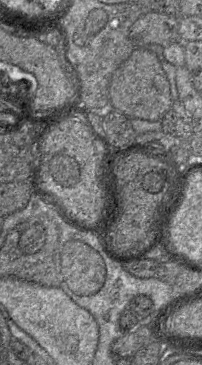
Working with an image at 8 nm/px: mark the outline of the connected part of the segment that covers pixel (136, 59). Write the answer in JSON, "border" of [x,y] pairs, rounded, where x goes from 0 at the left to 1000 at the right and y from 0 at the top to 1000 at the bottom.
{"border":[[[668,129],[649,151],[554,203],[540,230],[550,296],[653,323],[797,329],[847,296],[842,233],[772,148],[718,129]]]}

